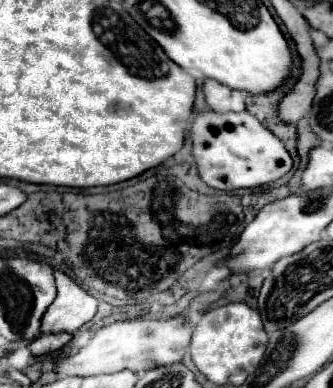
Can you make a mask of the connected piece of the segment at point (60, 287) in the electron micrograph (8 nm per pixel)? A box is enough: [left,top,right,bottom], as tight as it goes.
[41,272,97,334]

